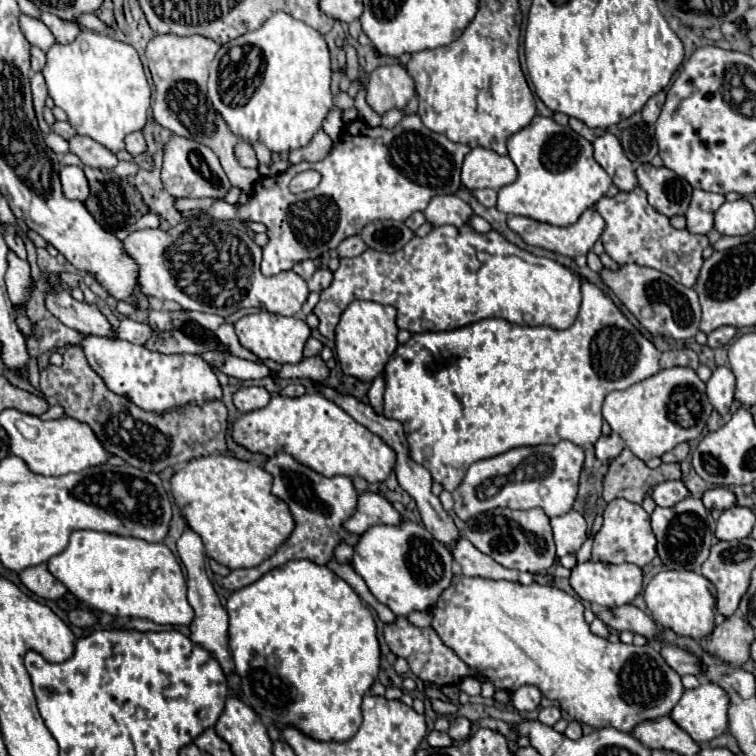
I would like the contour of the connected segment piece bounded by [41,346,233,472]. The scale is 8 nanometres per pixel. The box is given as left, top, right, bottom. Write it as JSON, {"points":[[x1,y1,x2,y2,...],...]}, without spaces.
{"points":[[67,346,61,366,49,364,41,370,41,392,49,406,63,406,65,416,91,426,109,454,123,458,129,466,143,472,161,472,169,466,179,468,203,454,233,454,225,442,229,412,221,400,171,408,171,412,163,412,163,416,159,416,159,412,145,412,125,396,111,392,103,384,103,378,87,364,79,346]]}

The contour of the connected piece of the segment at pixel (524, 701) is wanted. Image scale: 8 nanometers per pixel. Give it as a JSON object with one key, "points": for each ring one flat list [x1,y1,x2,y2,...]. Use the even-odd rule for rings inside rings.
{"points":[[521,686,513,694,513,706,519,712,533,712,533,710,537,710,539,702,541,702,541,692,535,686]]}

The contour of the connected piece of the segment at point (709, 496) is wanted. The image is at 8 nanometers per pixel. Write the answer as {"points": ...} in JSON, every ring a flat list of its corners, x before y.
{"points":[[711,488,703,494,703,504,707,510,727,510,735,504,735,494,727,488]]}

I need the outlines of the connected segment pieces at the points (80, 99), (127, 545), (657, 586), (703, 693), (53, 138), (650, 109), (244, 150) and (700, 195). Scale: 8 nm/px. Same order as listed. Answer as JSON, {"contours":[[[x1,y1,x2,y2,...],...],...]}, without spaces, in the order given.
{"contours":[[[81,30,79,36,69,44,55,42,47,52,43,76,49,96,53,98,55,106,65,110,77,134,93,138,111,152,123,150,123,138,141,130,147,122,151,89,141,60,135,48,107,34]],[[75,530,69,538,67,548,49,558,47,570,67,586,67,590,87,606,99,612,109,612,113,616,127,616,127,618,149,618,157,624,177,624,187,626,193,618,193,608,187,602,185,578,181,566,173,552,165,544,151,544,147,540,139,540,133,536,115,536,109,532,95,532,95,530]],[[665,570,659,572,643,590,647,608,661,628,671,628,679,636,689,636,701,640,711,634,715,626,715,598,711,592,711,582,691,570]],[[711,682,685,690,669,718,685,730,697,744,705,744,727,730,727,692]],[[49,132,49,134,47,134,45,144,47,144,57,156,65,156,65,154,69,152,69,144,67,144,67,140,61,138,61,136,55,134,55,132]],[[659,92,655,96,651,96,643,108,643,120,647,124,655,124,655,120,659,118,659,112,661,112,661,106,665,102,665,92]],[[237,142,235,146,235,158,239,160,241,166,245,168,257,168,257,158,255,158,255,150,251,148,251,144,247,142]],[[695,190,689,210,685,214,687,218,687,230,691,234,707,234,713,228,715,222,715,212,719,206,725,202,721,194,705,192,705,190]]]}

